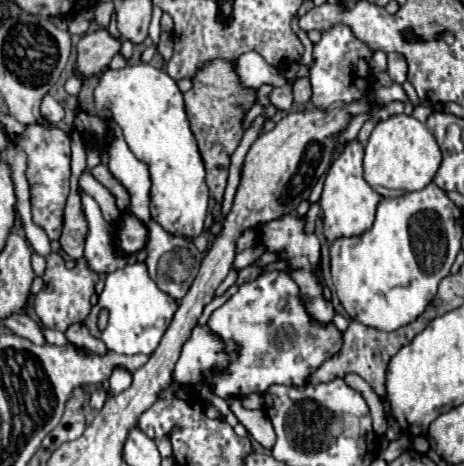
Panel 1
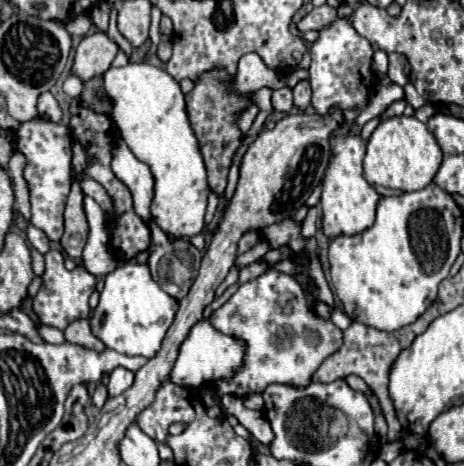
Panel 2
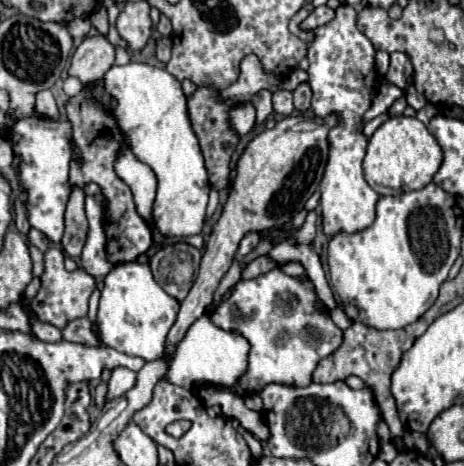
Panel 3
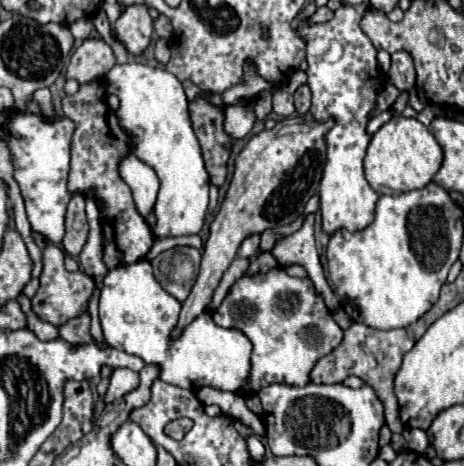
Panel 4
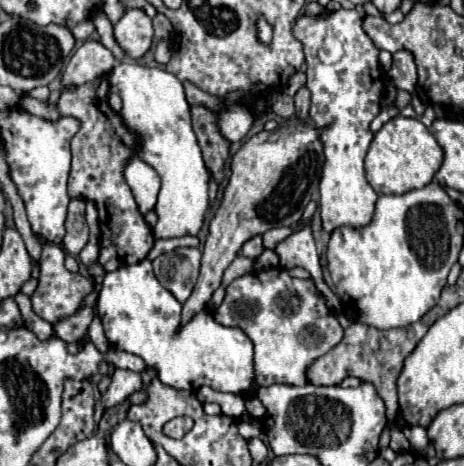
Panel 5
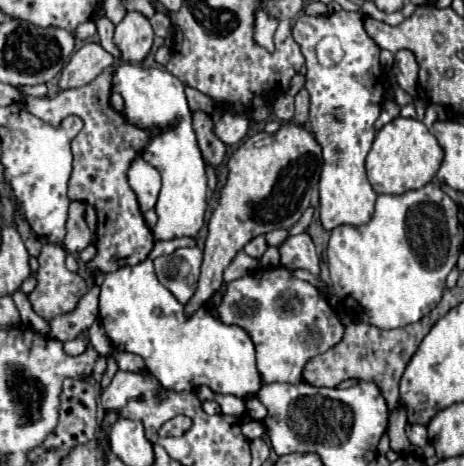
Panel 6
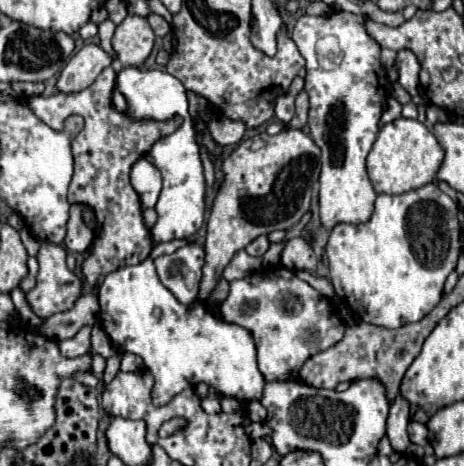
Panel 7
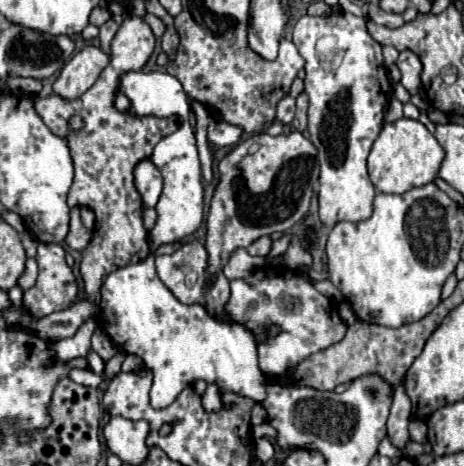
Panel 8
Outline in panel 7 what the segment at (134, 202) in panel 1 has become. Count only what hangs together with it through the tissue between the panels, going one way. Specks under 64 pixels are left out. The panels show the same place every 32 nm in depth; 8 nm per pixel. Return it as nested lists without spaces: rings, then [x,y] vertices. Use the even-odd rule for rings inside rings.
[[[140,158],[130,170],[130,184],[140,196],[142,210],[154,208],[162,190],[162,176],[156,166],[152,166],[148,160]]]

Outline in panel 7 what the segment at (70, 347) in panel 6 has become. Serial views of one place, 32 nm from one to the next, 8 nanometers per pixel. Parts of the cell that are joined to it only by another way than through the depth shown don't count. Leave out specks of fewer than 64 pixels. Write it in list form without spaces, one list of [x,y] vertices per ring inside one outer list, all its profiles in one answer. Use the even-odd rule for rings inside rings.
[[[84,326],[74,338],[60,342],[60,352],[62,352],[66,358],[82,356],[82,354],[86,354],[88,350],[90,350],[90,326]]]

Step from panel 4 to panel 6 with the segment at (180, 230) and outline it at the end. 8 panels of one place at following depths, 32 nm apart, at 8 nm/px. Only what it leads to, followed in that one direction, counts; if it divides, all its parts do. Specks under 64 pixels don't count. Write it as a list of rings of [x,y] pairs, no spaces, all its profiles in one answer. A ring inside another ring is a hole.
[[[122,62],[114,74],[112,74],[112,82],[114,82],[114,90],[120,92],[120,96],[124,98],[124,118],[130,124],[140,126],[148,126],[148,130],[152,130],[152,138],[150,142],[144,146],[144,152],[140,152],[140,156],[152,164],[160,176],[162,176],[162,190],[158,196],[158,202],[154,206],[156,214],[158,214],[158,222],[152,228],[154,240],[172,240],[172,238],[180,238],[180,236],[196,236],[198,230],[204,224],[204,214],[206,214],[206,164],[202,160],[198,142],[196,142],[196,134],[192,130],[192,114],[184,96],[184,84],[180,80],[176,80],[176,76],[172,76],[166,70],[160,68],[140,68],[140,64],[132,64],[132,62]]]

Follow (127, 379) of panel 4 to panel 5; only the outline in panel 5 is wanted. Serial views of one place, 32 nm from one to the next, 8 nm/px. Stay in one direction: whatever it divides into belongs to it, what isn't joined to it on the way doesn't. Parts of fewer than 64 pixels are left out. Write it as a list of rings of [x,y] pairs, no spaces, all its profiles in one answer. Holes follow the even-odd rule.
[[[114,370],[112,382],[108,390],[102,394],[102,404],[104,406],[118,406],[122,404],[130,394],[138,392],[142,388],[142,378],[138,372],[132,370]]]

